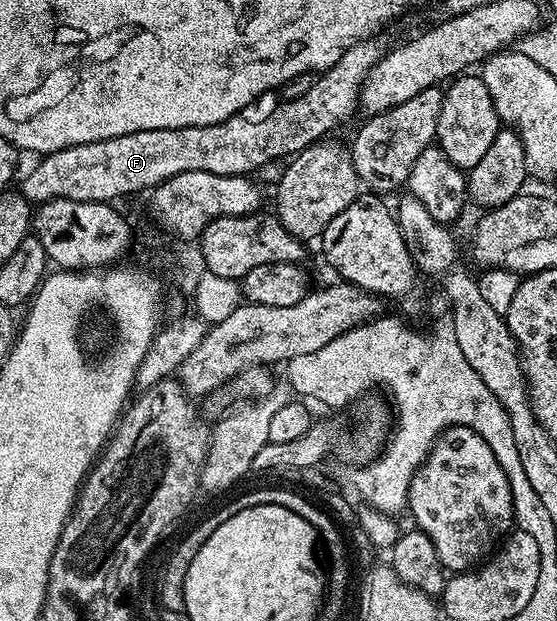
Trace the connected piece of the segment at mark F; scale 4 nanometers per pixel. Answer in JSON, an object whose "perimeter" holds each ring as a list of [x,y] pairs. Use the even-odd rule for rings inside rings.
{"perimeter":[[[379,38],[362,40],[337,58],[332,68],[318,77],[319,80],[304,96],[295,96],[284,104],[279,104],[264,120],[250,120],[247,114],[230,116],[225,122],[213,126],[189,126],[188,128],[166,128],[165,130],[141,130],[137,134],[125,134],[121,138],[109,138],[101,142],[89,142],[69,146],[65,150],[46,153],[33,170],[22,180],[19,191],[32,204],[49,200],[76,200],[77,202],[115,202],[118,196],[127,196],[130,192],[154,190],[158,184],[173,178],[182,172],[208,172],[222,176],[245,176],[255,174],[258,168],[266,166],[270,160],[282,161],[296,152],[305,150],[310,144],[330,137],[338,124],[343,123],[359,108],[361,86],[385,54],[385,47]]]}

